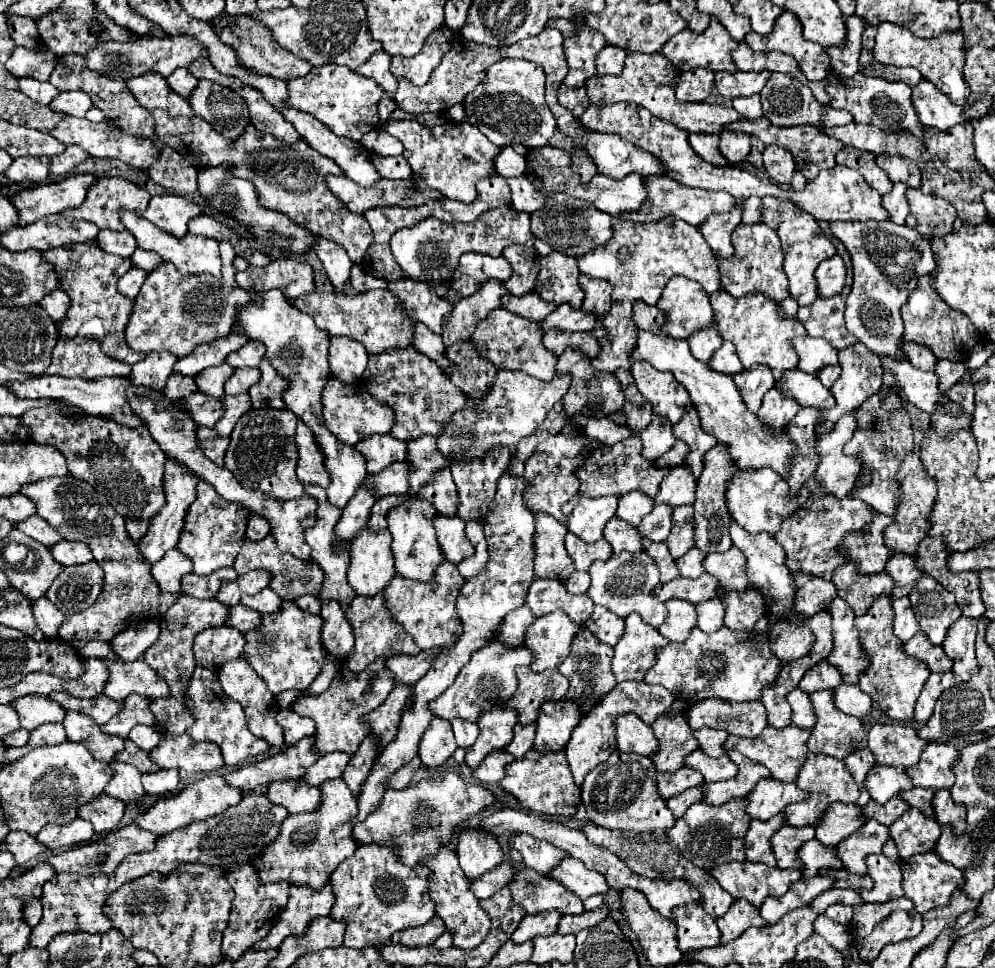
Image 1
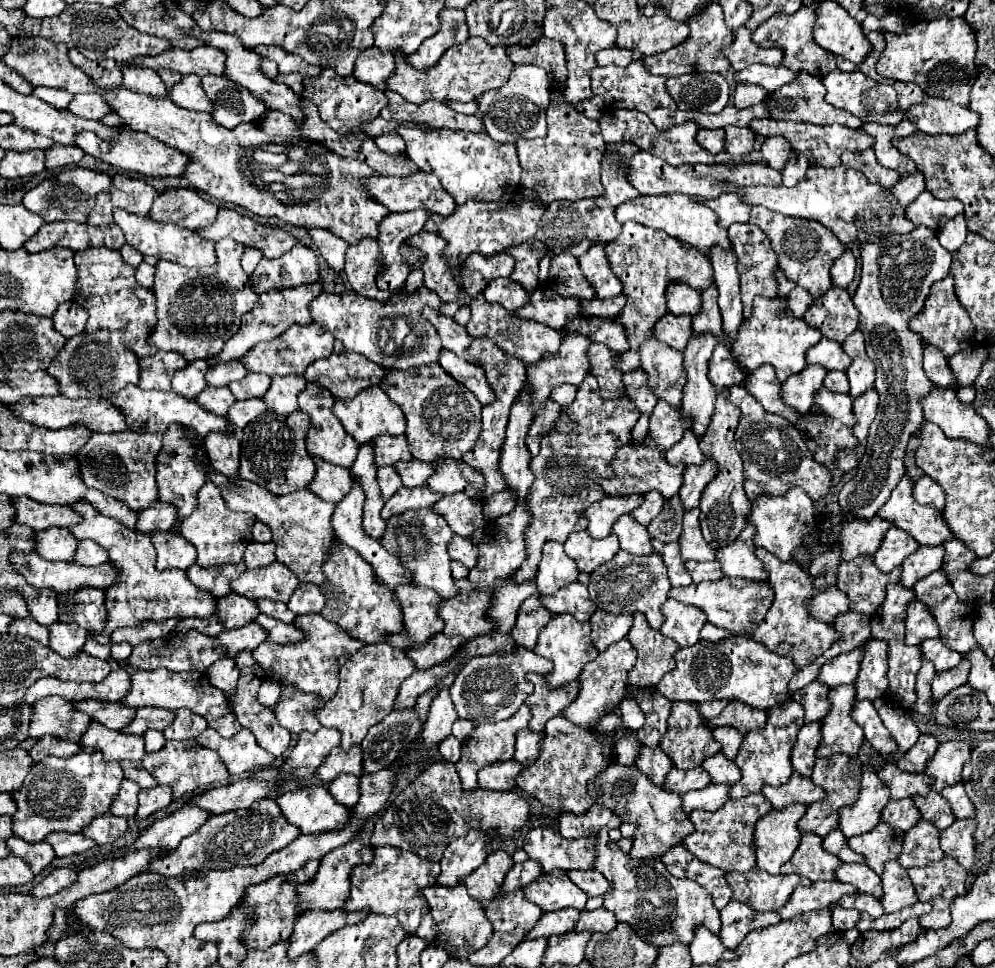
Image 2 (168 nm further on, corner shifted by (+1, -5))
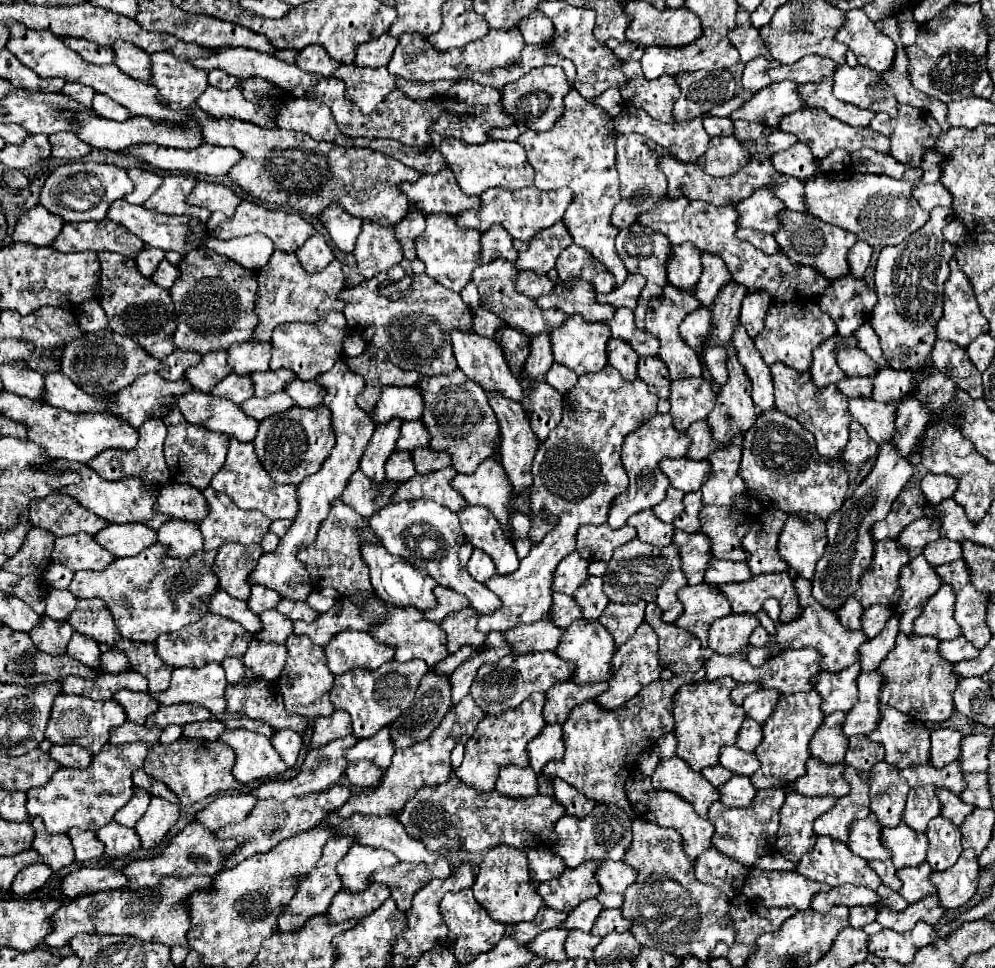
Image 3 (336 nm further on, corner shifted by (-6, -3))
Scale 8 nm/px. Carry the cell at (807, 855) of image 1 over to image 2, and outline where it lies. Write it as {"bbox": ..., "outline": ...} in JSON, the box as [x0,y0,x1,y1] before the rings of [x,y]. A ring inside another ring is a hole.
{"bbox":[822,830,864,864],"outline":[[[832,830],[824,840],[822,840],[822,844],[824,844],[824,848],[828,848],[828,852],[832,852],[834,856],[840,856],[840,860],[842,862],[850,862],[850,864],[854,864],[854,862],[864,862],[864,856],[858,856],[856,852],[852,852],[850,848],[848,848],[848,840],[844,838],[844,834],[840,832],[840,830]]]}

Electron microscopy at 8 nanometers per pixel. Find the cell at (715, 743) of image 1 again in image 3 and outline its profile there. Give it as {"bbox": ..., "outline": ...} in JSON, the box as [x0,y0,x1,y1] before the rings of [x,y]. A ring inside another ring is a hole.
{"bbox":[737,718,763,752],"outline":[[[747,718],[743,722],[743,728],[739,730],[739,738],[737,738],[737,746],[745,752],[753,752],[759,742],[763,740],[763,730],[761,730],[761,724],[753,722],[751,718]]]}

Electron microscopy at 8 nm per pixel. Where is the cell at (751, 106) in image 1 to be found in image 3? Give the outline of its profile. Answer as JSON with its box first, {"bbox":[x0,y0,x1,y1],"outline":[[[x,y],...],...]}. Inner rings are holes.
{"bbox":[743,58,778,92],"outline":[[[755,58],[751,62],[747,62],[745,72],[743,72],[743,88],[749,92],[759,92],[765,86],[771,84],[771,78],[767,78],[767,69],[778,66],[775,60],[767,60],[767,58]]]}

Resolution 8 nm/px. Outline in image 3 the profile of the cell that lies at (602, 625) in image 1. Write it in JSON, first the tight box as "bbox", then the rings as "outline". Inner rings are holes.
{"bbox":[599,602,647,644],"outline":[[[609,602],[603,610],[599,622],[611,632],[615,638],[615,644],[625,644],[637,630],[639,624],[643,624],[645,618],[645,604],[647,602],[635,602],[635,604],[615,604]]]}

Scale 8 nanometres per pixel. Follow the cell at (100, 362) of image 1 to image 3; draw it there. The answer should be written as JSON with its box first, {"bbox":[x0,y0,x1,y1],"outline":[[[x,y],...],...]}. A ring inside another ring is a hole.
{"bbox":[61,330,163,394],"outline":[[[99,330],[83,334],[67,344],[61,358],[61,372],[67,374],[87,394],[115,394],[129,386],[135,378],[147,372],[161,372],[163,362],[147,354],[135,340],[121,336],[113,330]]]}

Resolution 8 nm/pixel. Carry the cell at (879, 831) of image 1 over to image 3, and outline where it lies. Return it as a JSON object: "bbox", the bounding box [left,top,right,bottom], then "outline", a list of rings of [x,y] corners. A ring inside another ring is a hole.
{"bbox":[883,822,927,868],"outline":[[[905,822],[895,828],[883,828],[883,846],[893,850],[895,868],[919,866],[927,858],[927,836],[911,830]]]}

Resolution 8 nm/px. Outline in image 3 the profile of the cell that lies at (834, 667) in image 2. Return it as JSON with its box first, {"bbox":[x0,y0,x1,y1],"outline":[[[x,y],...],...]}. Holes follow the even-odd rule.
{"bbox":[859,610,899,670],"outline":[[[895,610],[893,616],[887,620],[885,630],[875,636],[873,640],[867,640],[859,652],[861,652],[861,670],[877,670],[883,658],[895,648],[895,638],[899,634],[899,612]]]}

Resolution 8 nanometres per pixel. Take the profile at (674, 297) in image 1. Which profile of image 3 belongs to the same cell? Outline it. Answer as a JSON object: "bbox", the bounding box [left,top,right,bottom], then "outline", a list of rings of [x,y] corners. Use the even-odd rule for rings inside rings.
{"bbox":[667,242,701,290],"outline":[[[685,242],[683,246],[671,246],[671,262],[667,262],[667,278],[679,290],[693,290],[701,276],[701,252]]]}

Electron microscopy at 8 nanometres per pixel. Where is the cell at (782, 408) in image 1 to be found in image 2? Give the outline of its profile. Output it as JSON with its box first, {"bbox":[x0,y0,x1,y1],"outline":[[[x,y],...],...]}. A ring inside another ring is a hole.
{"bbox":[782,366,826,414],"outline":[[[806,366],[802,372],[794,374],[782,382],[782,400],[800,414],[810,412],[814,402],[814,392],[822,386],[826,370],[820,366]]]}

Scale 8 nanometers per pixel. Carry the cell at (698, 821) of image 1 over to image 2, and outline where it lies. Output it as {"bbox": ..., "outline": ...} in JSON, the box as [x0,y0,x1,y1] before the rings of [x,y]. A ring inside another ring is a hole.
{"bbox":[684,792,772,872],"outline":[[[758,792],[742,800],[728,800],[728,804],[724,804],[724,808],[716,812],[704,812],[704,810],[690,812],[694,832],[692,836],[684,838],[684,846],[702,862],[716,866],[724,872],[748,872],[750,868],[756,866],[754,850],[750,848],[754,824],[770,810],[772,810],[772,804],[768,804],[768,800]]]}

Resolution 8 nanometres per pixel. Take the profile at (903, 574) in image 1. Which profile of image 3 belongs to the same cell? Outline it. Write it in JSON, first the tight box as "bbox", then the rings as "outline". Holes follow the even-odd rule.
{"bbox":[923,538,963,566],"outline":[[[939,538],[939,540],[935,540],[935,542],[925,546],[923,556],[929,560],[931,566],[949,564],[949,562],[953,562],[953,560],[963,556],[961,542],[951,542],[949,538]]]}

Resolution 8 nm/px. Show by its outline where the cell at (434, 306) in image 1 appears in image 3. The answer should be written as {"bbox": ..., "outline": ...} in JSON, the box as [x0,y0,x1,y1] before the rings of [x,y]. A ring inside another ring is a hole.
{"bbox":[451,330,523,402],"outline":[[[459,330],[451,332],[451,340],[453,340],[453,352],[455,352],[459,368],[475,384],[479,384],[485,392],[497,392],[497,394],[503,394],[505,398],[513,398],[515,402],[521,402],[521,398],[523,398],[521,380],[515,374],[511,374],[507,360],[505,360],[505,354],[503,354],[503,348],[495,340],[481,338],[477,334],[463,334]]]}

